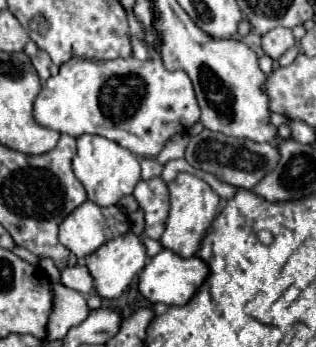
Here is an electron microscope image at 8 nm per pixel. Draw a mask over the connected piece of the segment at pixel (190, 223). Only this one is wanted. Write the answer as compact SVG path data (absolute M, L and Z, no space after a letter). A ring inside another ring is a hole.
M179 172L177 178L169 182L169 194L171 194L171 208L169 208L169 218L167 218L167 230L161 236L161 244L167 250L173 250L183 258L191 258L199 250L203 236L207 234L211 222L215 220L221 198L211 190L207 182L203 182L201 178L189 172Z

